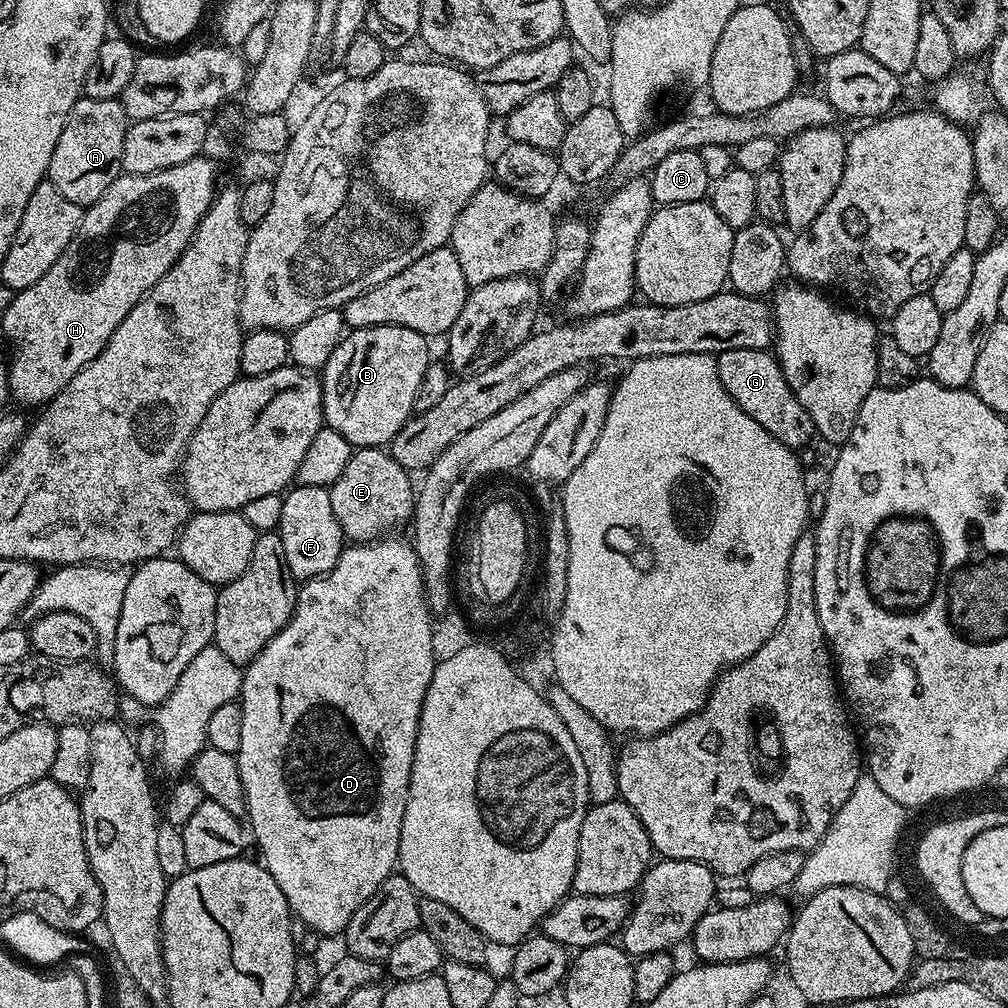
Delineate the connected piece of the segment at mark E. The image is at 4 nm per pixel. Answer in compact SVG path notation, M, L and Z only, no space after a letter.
M383 447L379 448L357 448L352 453L350 462L346 462L346 470L342 470L342 474L338 474L338 478L331 486L330 489L330 506L334 506L334 518L338 518L338 526L342 531L344 531L345 537L352 542L375 542L385 535L384 532L387 528L392 528L395 524L400 524L404 519L407 521L409 517L413 515L414 512L414 480L410 477L409 469L404 468L403 466L393 458L391 451L385 450Z

